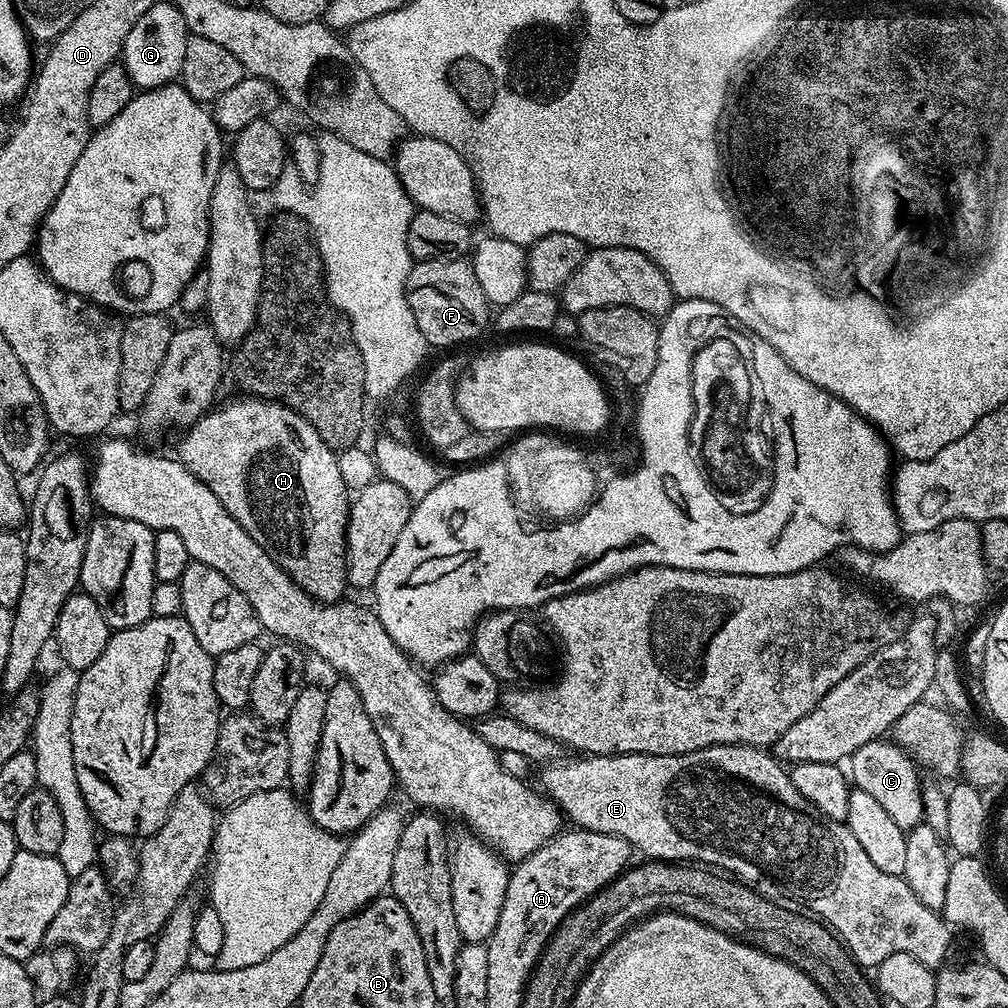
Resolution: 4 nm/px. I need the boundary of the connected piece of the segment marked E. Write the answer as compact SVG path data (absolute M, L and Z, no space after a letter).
M715 744L702 750L687 752L681 756L647 756L646 754L630 754L629 756L593 756L591 754L581 755L580 760L568 760L553 763L545 767L540 776L544 783L543 791L549 800L560 809L565 817L573 820L577 829L586 832L601 832L602 834L614 834L618 838L626 838L641 857L651 858L656 862L695 862L700 866L711 866L729 877L735 878L741 884L752 888L762 898L772 900L776 904L785 906L792 905L800 910L807 910L817 920L828 925L837 936L844 942L845 948L852 953L857 964L865 970L875 969L890 954L910 954L910 958L918 958L922 966L936 970L945 963L944 947L948 944L948 931L950 925L937 909L930 906L922 906L918 902L918 894L910 890L903 876L886 874L886 870L878 870L874 862L867 856L866 850L862 850L858 838L848 829L847 823L839 820L831 820L829 816L823 816L818 809L794 786L789 769L773 755L771 751L764 748L751 748L748 744Z

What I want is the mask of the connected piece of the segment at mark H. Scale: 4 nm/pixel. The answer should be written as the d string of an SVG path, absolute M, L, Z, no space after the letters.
M245 395L240 399L244 400L232 400L229 404L222 405L221 408L219 406L213 407L205 412L204 415L199 416L193 424L187 425L185 432L188 433L181 438L180 445L177 446L176 452L174 451L175 459L182 461L202 483L210 486L210 490L214 490L214 498L218 498L218 502L222 502L222 506L226 506L226 510L232 515L234 522L238 522L238 526L242 526L242 530L246 530L246 534L250 534L250 538L254 538L254 542L258 542L258 546L262 546L262 550L266 550L266 554L270 554L270 558L274 563L301 590L308 596L313 596L315 600L325 602L339 601L345 595L344 588L349 587L348 506L350 493L348 487L342 482L342 474L338 471L336 452L321 438L318 430L314 430L314 426L310 426L310 422L306 422L306 418L302 418L294 409L286 408L283 404L274 400L262 400L250 395Z

